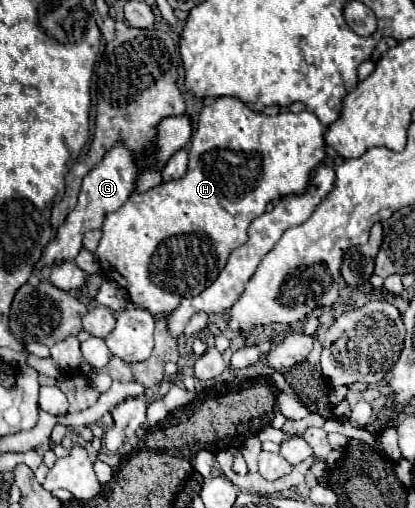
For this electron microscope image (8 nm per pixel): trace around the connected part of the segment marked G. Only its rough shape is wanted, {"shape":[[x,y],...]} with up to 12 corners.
{"shape":[[116,146],[84,176],[76,208],[36,266],[74,260],[134,190],[136,162]]}

